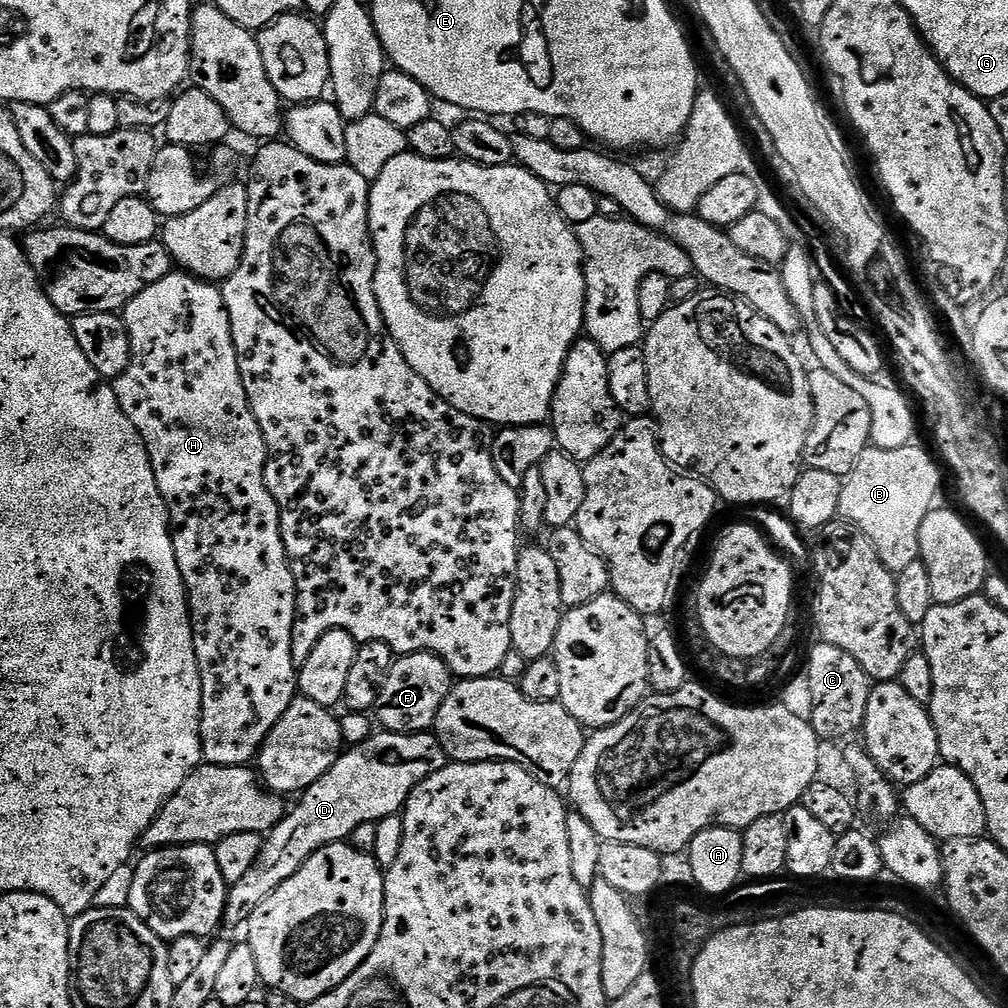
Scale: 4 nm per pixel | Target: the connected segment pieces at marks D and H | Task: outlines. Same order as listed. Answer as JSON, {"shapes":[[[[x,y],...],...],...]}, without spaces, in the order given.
{"shapes":[[[[377,731],[366,742],[351,745],[310,787],[299,793],[296,805],[289,807],[283,818],[262,839],[262,850],[254,866],[228,890],[223,923],[236,928],[247,925],[250,914],[286,878],[294,878],[314,853],[331,844],[347,841],[362,822],[376,822],[397,815],[410,794],[430,774],[449,763],[439,738],[427,732]]],[[[173,270],[166,278],[158,278],[154,286],[146,286],[142,294],[129,300],[122,309],[122,319],[130,338],[130,364],[114,381],[116,397],[122,406],[122,414],[130,418],[136,432],[148,451],[150,466],[154,470],[156,485],[164,500],[167,519],[170,521],[172,545],[178,558],[178,570],[188,591],[188,612],[192,616],[194,654],[198,658],[198,670],[202,682],[202,710],[200,711],[200,750],[209,764],[239,768],[248,766],[257,759],[264,739],[272,727],[286,714],[286,710],[298,696],[298,666],[292,661],[292,631],[296,617],[296,583],[292,566],[280,533],[280,512],[272,501],[268,487],[264,484],[264,463],[268,460],[268,447],[259,422],[248,405],[248,395],[242,386],[238,370],[238,358],[232,345],[230,318],[224,305],[223,291],[215,283],[200,280],[183,270]]]]}

